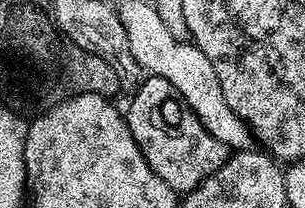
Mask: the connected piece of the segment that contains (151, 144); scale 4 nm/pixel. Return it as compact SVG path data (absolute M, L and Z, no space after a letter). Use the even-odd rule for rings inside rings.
M150 74L145 78L147 80L135 90L130 105L124 108L126 125L132 130L132 138L136 146L140 146L140 154L144 154L150 169L164 178L164 182L168 182L175 192L191 192L197 184L224 166L224 162L232 155L231 149L214 138L201 124L197 114L186 106L180 108L177 120L164 120L163 107L166 102L175 99L174 88L162 77Z

